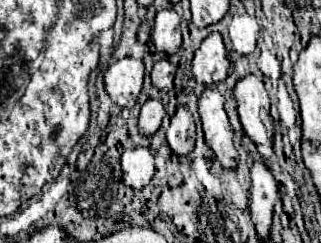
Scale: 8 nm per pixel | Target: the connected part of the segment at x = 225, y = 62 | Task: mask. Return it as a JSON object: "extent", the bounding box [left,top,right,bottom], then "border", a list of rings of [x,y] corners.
{"extent":[192,32,232,84],"border":[[[212,32],[208,34],[200,48],[194,54],[192,60],[192,74],[194,80],[200,84],[216,84],[228,78],[232,70],[232,62],[228,58],[228,50],[224,46],[222,34],[220,32]]]}

